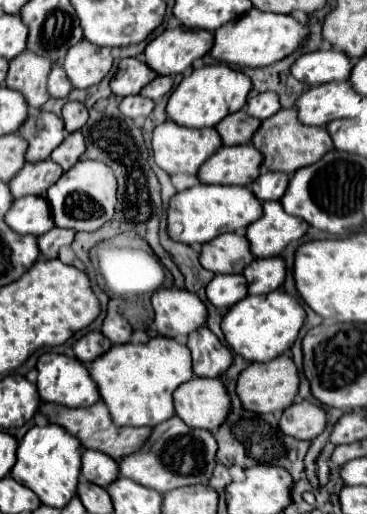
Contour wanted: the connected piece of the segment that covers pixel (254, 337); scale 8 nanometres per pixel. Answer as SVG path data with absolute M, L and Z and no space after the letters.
M276 289L266 295L248 295L236 303L222 321L222 331L228 345L248 361L272 361L274 357L286 353L302 329L306 311L302 305L288 295L284 289Z

